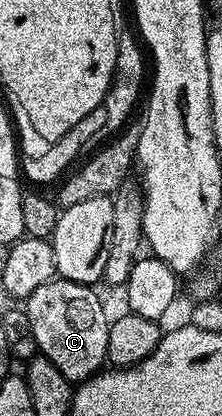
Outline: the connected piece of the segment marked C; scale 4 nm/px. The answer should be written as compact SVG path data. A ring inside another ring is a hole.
M57 276L52 282L35 288L23 302L24 312L31 320L31 332L35 332L38 351L74 384L92 378L107 360L107 332L111 320L95 291L93 286Z

